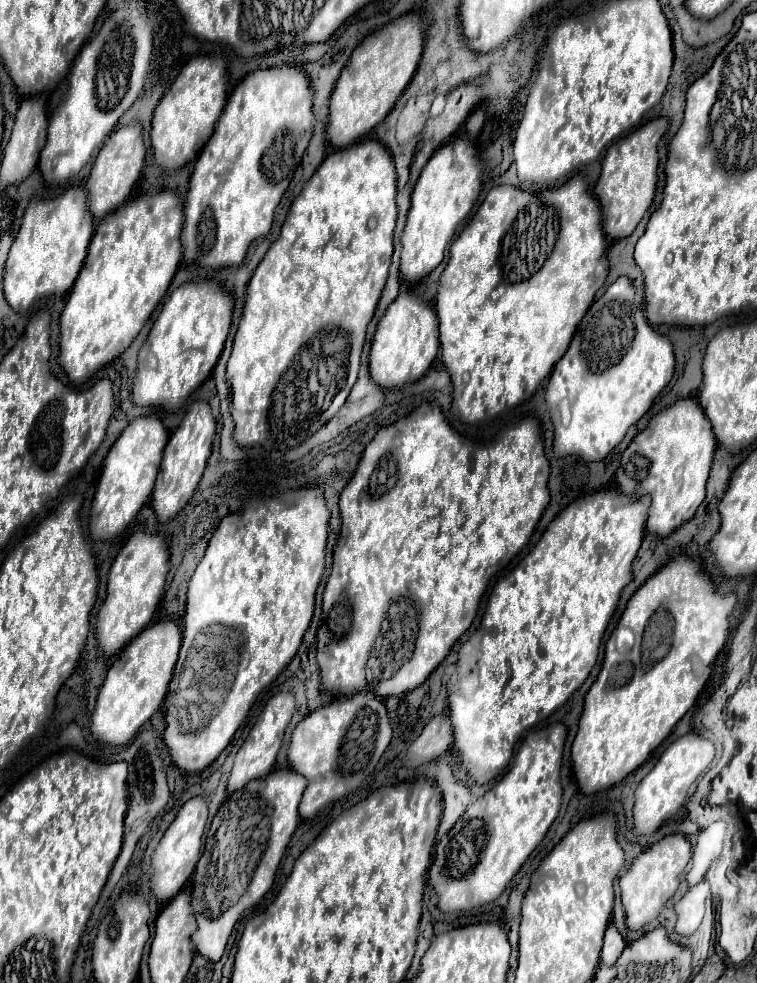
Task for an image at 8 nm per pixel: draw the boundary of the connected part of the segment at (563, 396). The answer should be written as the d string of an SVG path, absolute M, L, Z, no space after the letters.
M620 276L598 298L570 342L568 352L554 366L554 372L546 386L546 404L554 424L554 454L556 456L582 456L586 460L604 460L608 452L624 438L626 430L636 424L652 406L654 398L672 380L676 358L672 342L658 334L644 316L642 304L636 302L636 288L626 276Z

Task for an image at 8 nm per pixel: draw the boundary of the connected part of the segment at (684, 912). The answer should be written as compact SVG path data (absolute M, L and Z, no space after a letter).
M702 880L700 884L692 886L682 900L676 902L676 932L682 936L690 936L698 930L702 918L704 918L704 910L706 910L706 898L710 894L710 884L706 880Z

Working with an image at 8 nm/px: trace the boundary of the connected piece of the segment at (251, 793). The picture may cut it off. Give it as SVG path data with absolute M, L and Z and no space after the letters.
M286 768L286 770L274 770L264 778L252 780L242 790L234 792L218 810L218 814L212 820L212 826L206 834L206 848L202 858L198 860L194 878L192 878L192 912L196 918L196 932L192 934L192 942L196 952L210 960L220 960L228 938L232 934L234 924L242 916L242 912L254 904L258 904L264 894L272 888L274 876L278 870L278 864L286 852L286 846L290 842L290 836L294 834L298 826L298 804L302 798L302 792L306 788L304 776L298 772Z

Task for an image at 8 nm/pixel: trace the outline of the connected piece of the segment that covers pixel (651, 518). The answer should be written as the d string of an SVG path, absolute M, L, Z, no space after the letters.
M692 398L678 400L666 410L652 416L648 426L632 440L632 444L622 454L620 468L616 470L616 482L624 494L650 494L652 496L652 508L648 510L648 522L646 522L646 528L650 532L664 538L694 516L696 508L706 498L706 480L710 474L714 450L716 450L716 438L712 432L712 424L704 416L704 410L700 408L700 404Z

